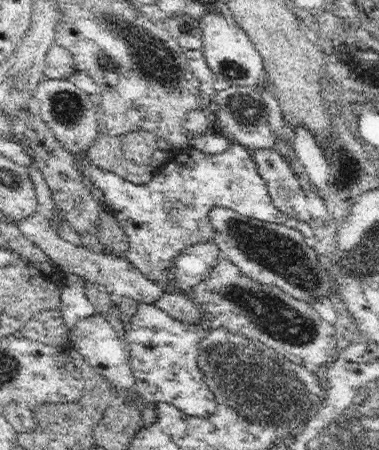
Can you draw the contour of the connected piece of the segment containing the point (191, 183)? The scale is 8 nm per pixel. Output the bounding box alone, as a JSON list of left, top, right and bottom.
[73,141,291,253]

